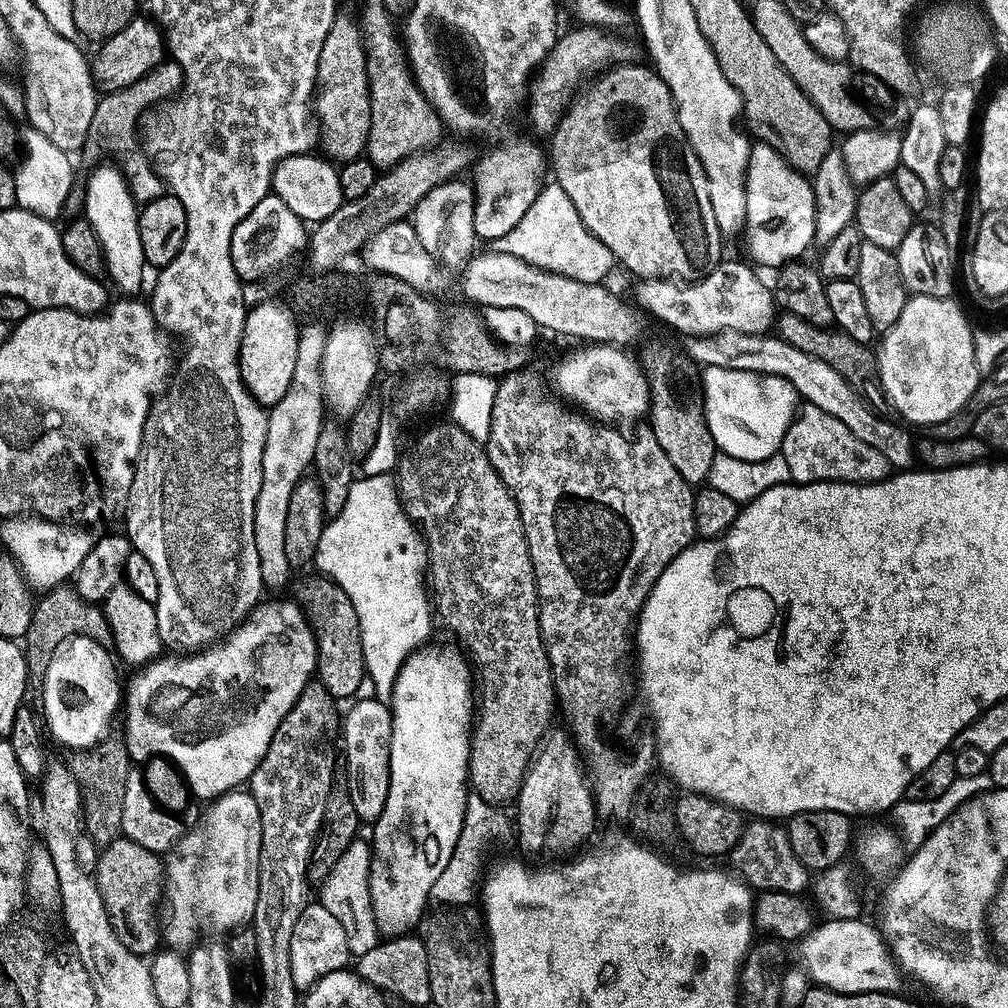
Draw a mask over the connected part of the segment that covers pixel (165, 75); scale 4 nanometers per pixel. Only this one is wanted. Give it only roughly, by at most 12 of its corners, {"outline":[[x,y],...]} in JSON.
{"outline":[[175,62],[105,95],[84,154],[132,160],[145,116],[184,87]]}

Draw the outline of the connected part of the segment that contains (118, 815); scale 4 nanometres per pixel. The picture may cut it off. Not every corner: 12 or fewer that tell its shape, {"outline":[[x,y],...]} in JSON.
{"outline":[[127,731],[69,759],[84,828],[100,849],[123,835],[133,771]]}

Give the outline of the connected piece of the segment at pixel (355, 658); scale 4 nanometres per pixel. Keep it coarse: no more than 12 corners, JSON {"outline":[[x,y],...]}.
{"outline":[[332,580],[294,596],[316,639],[318,681],[352,702],[366,684],[358,614]]}

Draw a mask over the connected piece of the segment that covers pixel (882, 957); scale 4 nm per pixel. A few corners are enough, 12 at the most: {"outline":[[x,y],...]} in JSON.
{"outline":[[862,918],[799,943],[809,979],[832,992],[899,995],[883,933]]}

